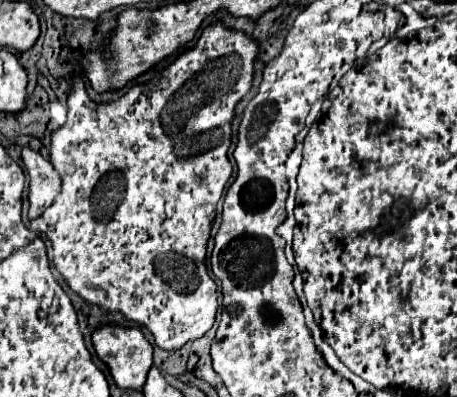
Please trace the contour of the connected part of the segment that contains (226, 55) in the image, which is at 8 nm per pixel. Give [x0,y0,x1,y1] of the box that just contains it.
[32,20,260,350]

